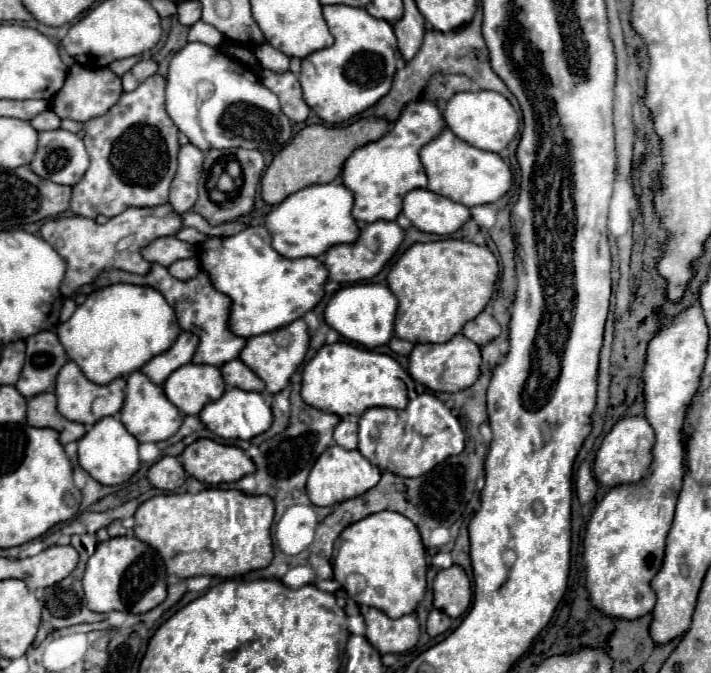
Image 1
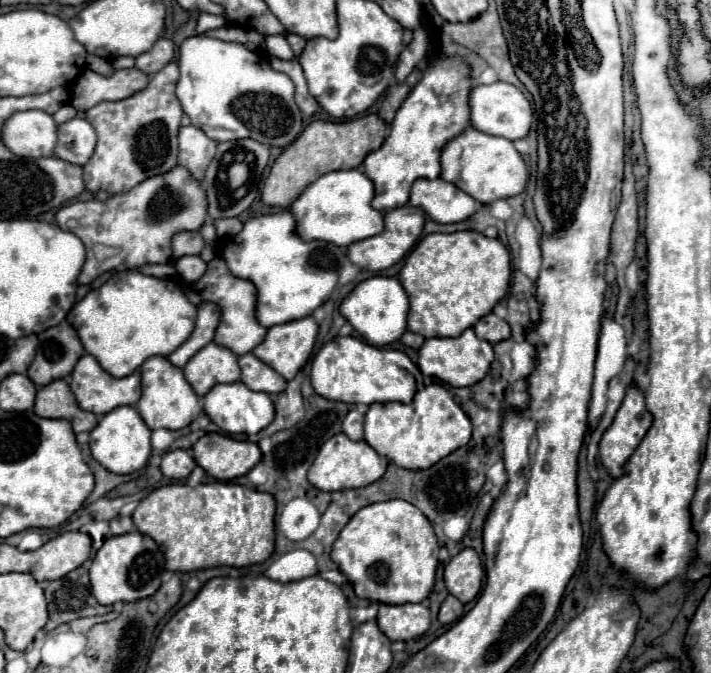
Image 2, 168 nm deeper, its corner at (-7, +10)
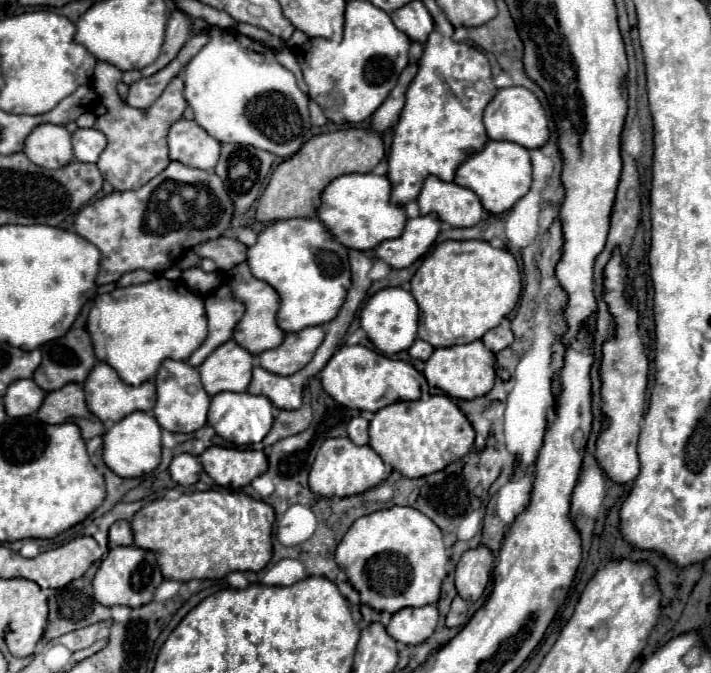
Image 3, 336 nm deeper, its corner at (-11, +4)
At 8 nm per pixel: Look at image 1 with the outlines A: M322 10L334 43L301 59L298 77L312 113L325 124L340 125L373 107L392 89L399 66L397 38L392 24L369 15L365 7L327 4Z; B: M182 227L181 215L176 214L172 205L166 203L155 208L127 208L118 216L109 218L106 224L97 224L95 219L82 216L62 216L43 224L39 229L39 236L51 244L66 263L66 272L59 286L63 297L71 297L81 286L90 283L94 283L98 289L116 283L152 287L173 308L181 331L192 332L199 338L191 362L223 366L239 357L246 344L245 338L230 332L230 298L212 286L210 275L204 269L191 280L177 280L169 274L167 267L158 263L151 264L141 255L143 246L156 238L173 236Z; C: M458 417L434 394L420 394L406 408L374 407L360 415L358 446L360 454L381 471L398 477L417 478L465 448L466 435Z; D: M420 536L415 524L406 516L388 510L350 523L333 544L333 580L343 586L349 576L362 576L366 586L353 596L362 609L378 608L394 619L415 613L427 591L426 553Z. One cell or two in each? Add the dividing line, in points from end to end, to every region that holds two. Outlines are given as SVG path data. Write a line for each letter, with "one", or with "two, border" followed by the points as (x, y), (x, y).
A: one
B: two, border (151, 264), (148, 271), (143, 274), (131, 273), (117, 268), (103, 270), (93, 282)
C: one
D: one

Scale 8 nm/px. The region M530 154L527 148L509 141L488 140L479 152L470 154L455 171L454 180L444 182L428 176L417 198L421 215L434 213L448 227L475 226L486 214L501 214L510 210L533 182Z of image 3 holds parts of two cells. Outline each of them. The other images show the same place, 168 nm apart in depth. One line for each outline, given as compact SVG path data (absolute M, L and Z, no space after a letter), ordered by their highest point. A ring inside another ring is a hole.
M488 140L479 152L470 154L455 171L453 182L477 194L485 214L501 214L510 210L529 189L533 182L530 154L527 148L509 141Z
M428 176L423 183L420 194L416 200L419 204L421 215L434 213L439 216L442 223L448 227L469 228L475 226L486 214L475 192L463 188L455 182L444 182L436 176Z

